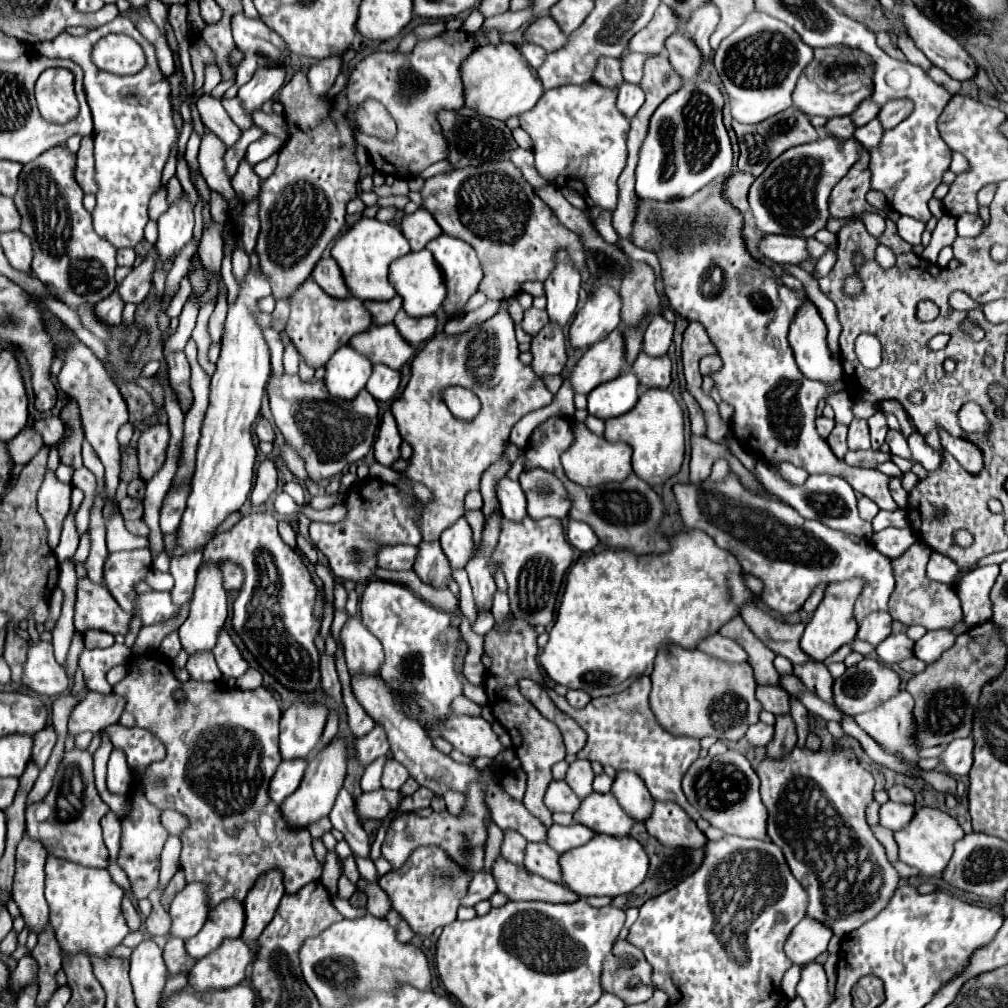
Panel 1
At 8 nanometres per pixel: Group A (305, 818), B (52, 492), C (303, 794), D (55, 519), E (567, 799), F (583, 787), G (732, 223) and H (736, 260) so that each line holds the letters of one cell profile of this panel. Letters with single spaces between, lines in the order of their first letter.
A C
B D
E
F
G H

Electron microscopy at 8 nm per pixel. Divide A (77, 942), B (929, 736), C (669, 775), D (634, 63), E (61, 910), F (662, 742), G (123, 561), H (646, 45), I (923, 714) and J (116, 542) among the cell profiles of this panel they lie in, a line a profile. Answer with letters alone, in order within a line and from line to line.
A E
B I
C F
D
G
H
J

